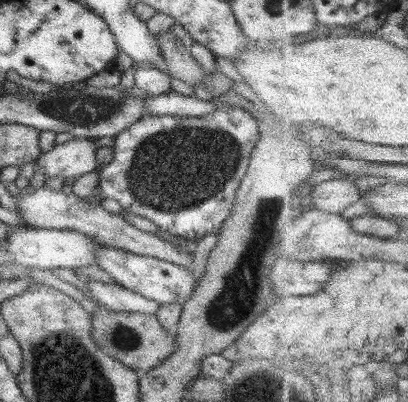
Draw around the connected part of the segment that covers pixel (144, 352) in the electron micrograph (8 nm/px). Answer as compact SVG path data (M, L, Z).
M96 303L91 314L91 337L98 348L114 359L120 360L132 369L148 371L158 367L176 351L176 338L162 327L156 314L110 311L108 307Z

